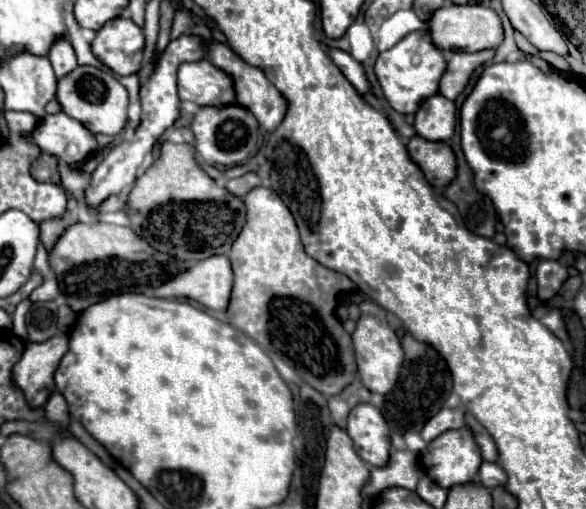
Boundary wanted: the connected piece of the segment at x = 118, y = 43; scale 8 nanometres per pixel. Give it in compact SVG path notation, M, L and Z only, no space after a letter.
M116 17L98 31L92 51L116 75L138 73L142 67L144 33L132 19Z

